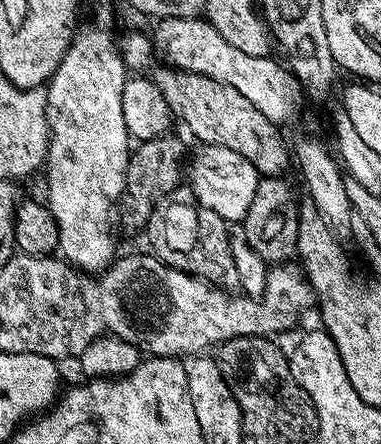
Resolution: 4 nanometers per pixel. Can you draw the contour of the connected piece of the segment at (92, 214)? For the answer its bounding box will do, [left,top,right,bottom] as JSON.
[45,25,133,275]

